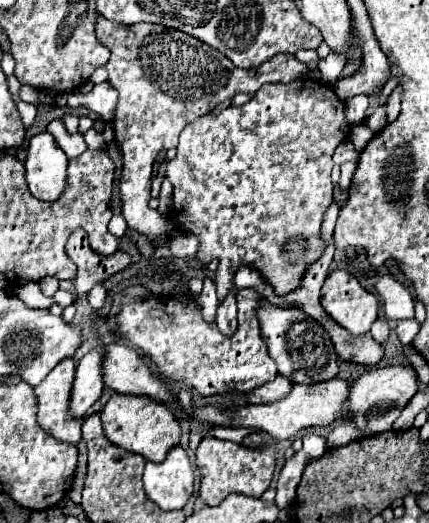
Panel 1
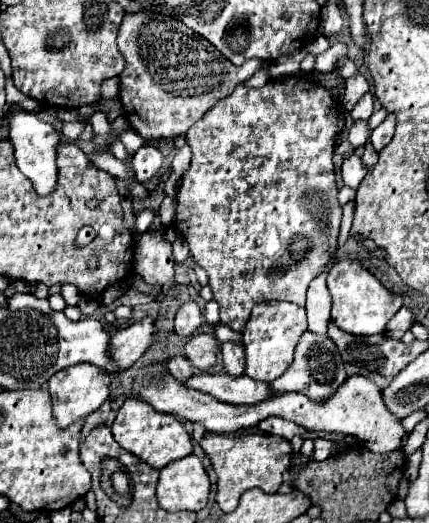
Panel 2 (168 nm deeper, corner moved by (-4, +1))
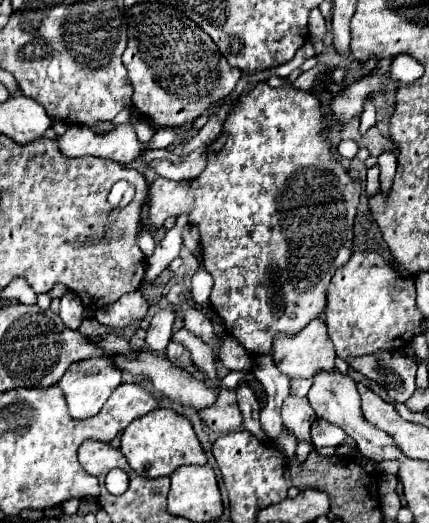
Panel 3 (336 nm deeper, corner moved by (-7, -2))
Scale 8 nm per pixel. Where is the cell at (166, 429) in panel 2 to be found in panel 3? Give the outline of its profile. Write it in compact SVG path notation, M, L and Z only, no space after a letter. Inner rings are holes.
M156 408L128 424L120 438L120 450L134 472L146 478L170 476L184 464L206 464L206 454L192 430L192 424L178 412L168 408Z

